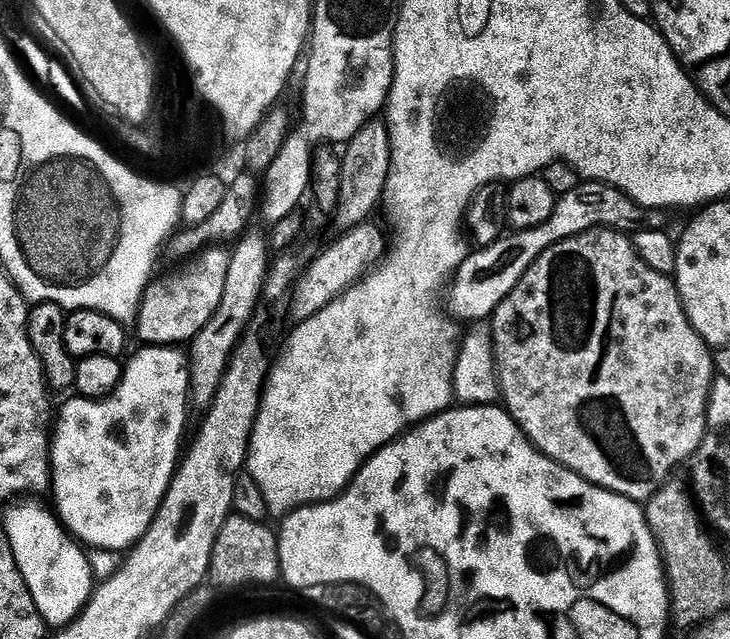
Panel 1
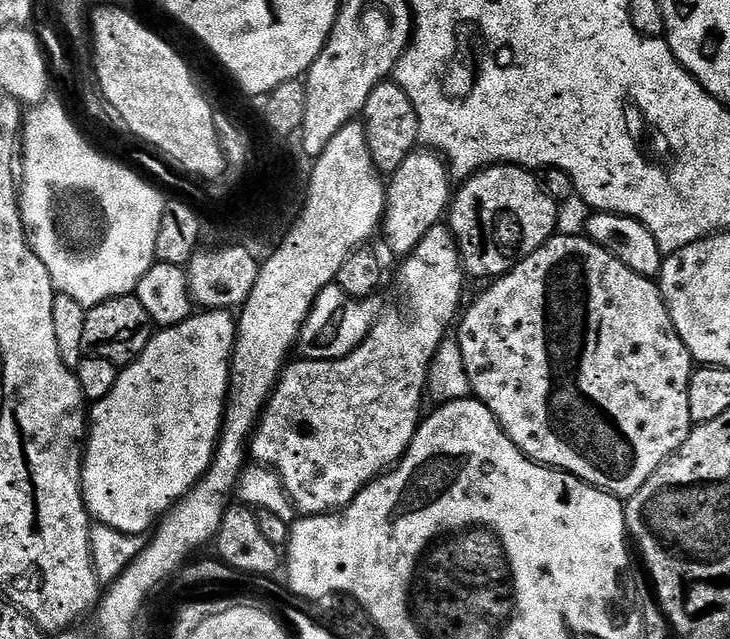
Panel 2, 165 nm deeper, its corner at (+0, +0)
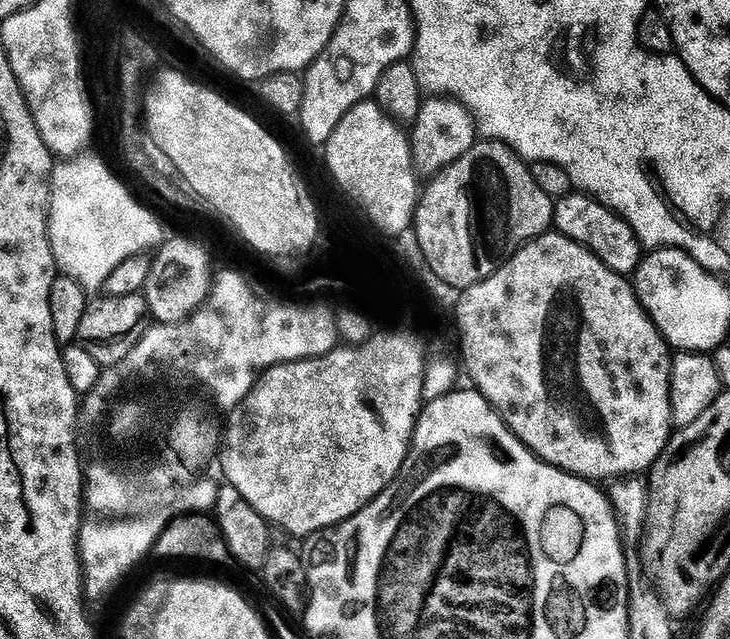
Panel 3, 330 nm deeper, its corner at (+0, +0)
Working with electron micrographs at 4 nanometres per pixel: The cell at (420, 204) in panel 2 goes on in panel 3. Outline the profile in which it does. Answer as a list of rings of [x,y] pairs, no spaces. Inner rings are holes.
[[[428,98],[423,101],[418,110],[416,120],[410,124],[410,139],[412,142],[412,161],[416,167],[417,173],[421,177],[431,178],[444,169],[450,167],[466,150],[470,150],[478,142],[478,133],[476,130],[476,120],[470,114],[468,107],[458,100],[451,98]]]

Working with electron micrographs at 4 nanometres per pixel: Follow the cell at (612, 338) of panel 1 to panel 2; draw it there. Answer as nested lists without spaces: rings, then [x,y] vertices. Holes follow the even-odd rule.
[[[557,234],[538,250],[534,250],[534,254],[513,263],[512,269],[505,276],[493,279],[485,288],[488,289],[469,308],[467,305],[463,309],[458,320],[460,333],[456,332],[454,336],[461,346],[462,362],[469,378],[471,395],[492,411],[509,438],[537,464],[569,472],[571,476],[577,476],[617,498],[631,498],[638,494],[650,474],[654,474],[654,470],[658,470],[662,462],[666,462],[683,447],[694,427],[690,414],[690,382],[694,361],[670,318],[670,310],[662,298],[659,283],[651,276],[643,276],[630,270],[630,266],[589,240],[587,235]]]

